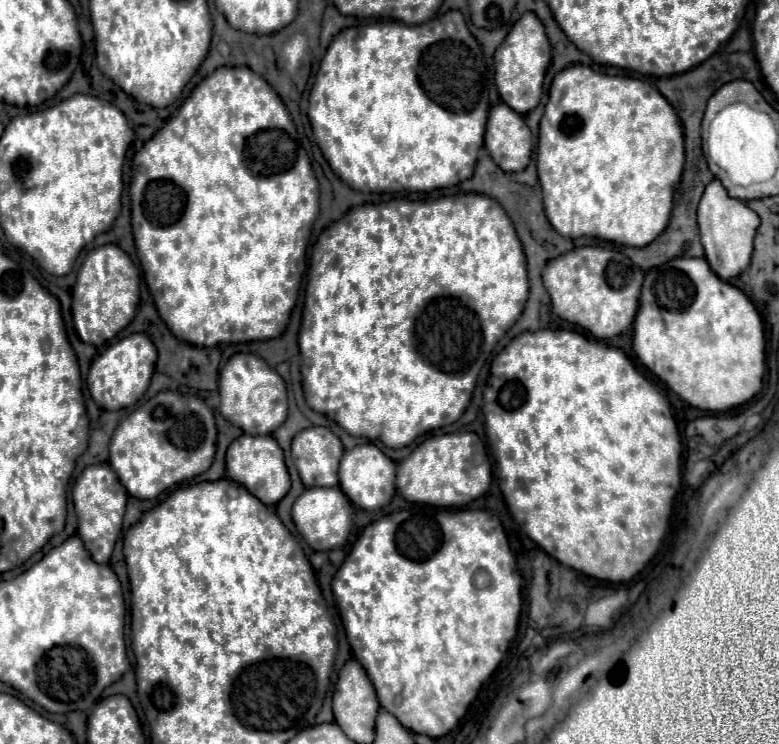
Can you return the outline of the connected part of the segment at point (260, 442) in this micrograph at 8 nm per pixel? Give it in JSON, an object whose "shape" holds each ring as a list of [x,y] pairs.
{"shape":[[[247,434],[239,436],[227,448],[225,464],[227,464],[227,478],[249,488],[249,492],[253,492],[253,496],[257,496],[267,506],[275,506],[291,486],[289,472],[283,460],[283,450],[279,448],[273,436],[247,436]]]}

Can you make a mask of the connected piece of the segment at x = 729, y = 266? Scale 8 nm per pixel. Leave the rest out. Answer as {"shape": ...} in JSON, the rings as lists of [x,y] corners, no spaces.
{"shape":[[[711,180],[699,202],[697,224],[699,224],[699,240],[701,246],[705,248],[705,258],[713,268],[713,272],[717,272],[721,280],[731,280],[739,276],[751,262],[753,236],[759,226],[759,216],[743,200],[729,198],[719,180]]]}

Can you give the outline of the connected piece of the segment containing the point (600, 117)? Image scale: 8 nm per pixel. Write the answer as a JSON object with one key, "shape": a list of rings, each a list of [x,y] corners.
{"shape":[[[573,64],[561,70],[549,88],[549,102],[545,104],[545,114],[539,124],[539,148],[537,148],[537,172],[539,172],[539,182],[543,188],[543,206],[545,214],[551,222],[551,226],[561,234],[569,238],[581,238],[581,236],[595,236],[601,240],[609,240],[621,246],[633,248],[643,248],[651,244],[667,226],[671,208],[673,208],[673,193],[681,182],[681,172],[684,170],[685,147],[684,135],[681,130],[681,122],[671,108],[671,104],[661,96],[657,88],[643,80],[627,78],[627,76],[607,76],[591,70],[589,66]]]}

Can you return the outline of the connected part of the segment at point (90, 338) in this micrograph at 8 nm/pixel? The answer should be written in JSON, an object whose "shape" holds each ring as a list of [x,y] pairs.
{"shape":[[[105,244],[87,254],[73,286],[73,324],[79,338],[97,348],[107,346],[135,316],[139,304],[139,272],[131,258],[115,244]]]}

